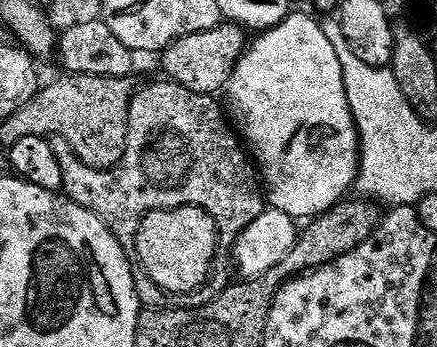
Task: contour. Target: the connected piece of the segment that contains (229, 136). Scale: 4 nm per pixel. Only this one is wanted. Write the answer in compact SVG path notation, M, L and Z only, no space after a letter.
M163 83L141 87L132 97L132 104L128 107L126 166L113 168L111 172L99 172L83 164L73 154L69 144L61 143L56 150L58 162L62 162L63 195L94 213L115 234L116 241L129 254L135 253L135 236L140 223L152 211L186 206L204 208L216 220L219 235L225 241L228 239L228 242L232 242L266 207L266 192L258 169L250 159L241 137L234 131L226 112L224 117L216 101L219 99L212 94L203 96L194 90L186 90L181 84Z

